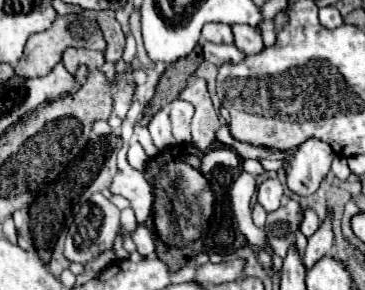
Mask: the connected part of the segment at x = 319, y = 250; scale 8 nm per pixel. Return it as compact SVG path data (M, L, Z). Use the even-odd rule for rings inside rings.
M331 214L323 220L321 228L309 238L309 244L303 254L303 266L309 270L317 260L327 256L333 248L333 230L331 230Z

